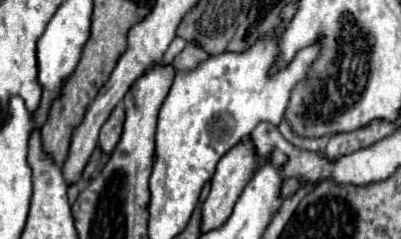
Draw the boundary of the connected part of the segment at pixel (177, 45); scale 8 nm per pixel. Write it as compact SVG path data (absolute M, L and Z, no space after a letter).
M176 36L163 56L163 63L171 64L174 58L185 48L186 44L187 42L183 38Z

